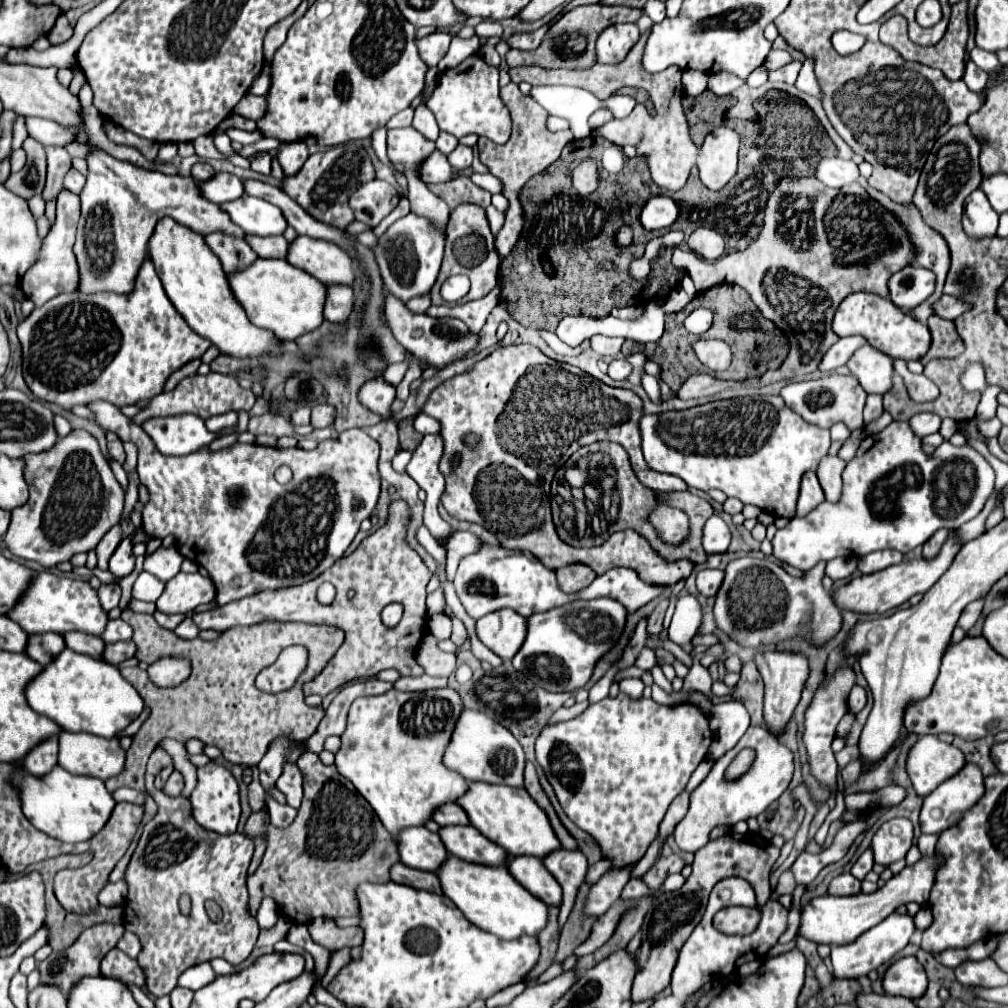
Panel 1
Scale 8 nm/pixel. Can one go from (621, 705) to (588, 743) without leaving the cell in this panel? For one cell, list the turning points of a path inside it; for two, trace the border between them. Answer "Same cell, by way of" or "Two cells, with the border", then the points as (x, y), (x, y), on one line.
Same cell, by way of (627, 730), (605, 743), (588, 740)

